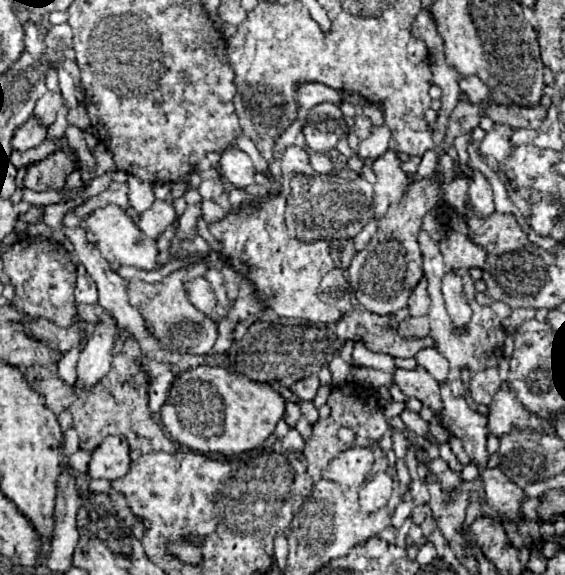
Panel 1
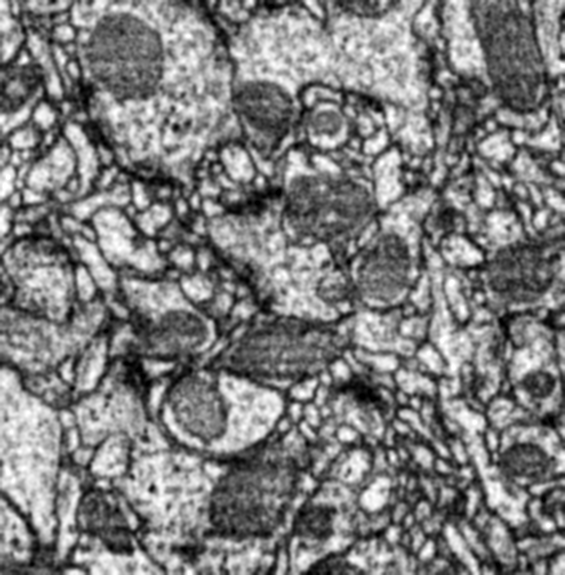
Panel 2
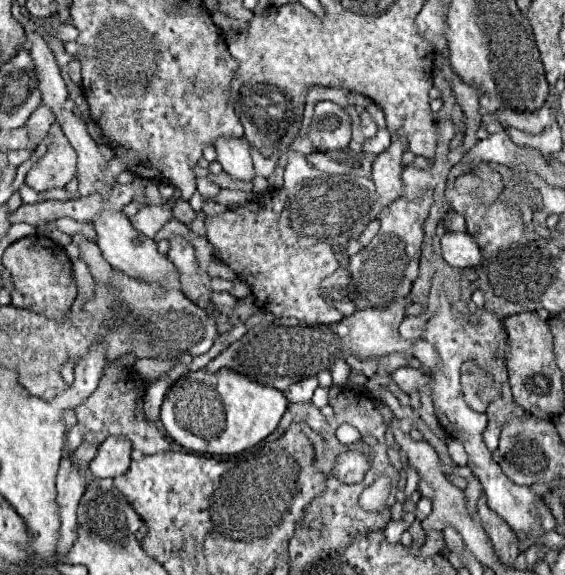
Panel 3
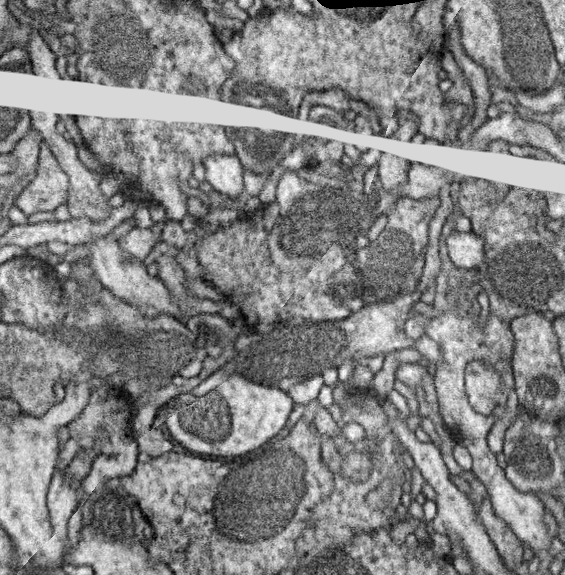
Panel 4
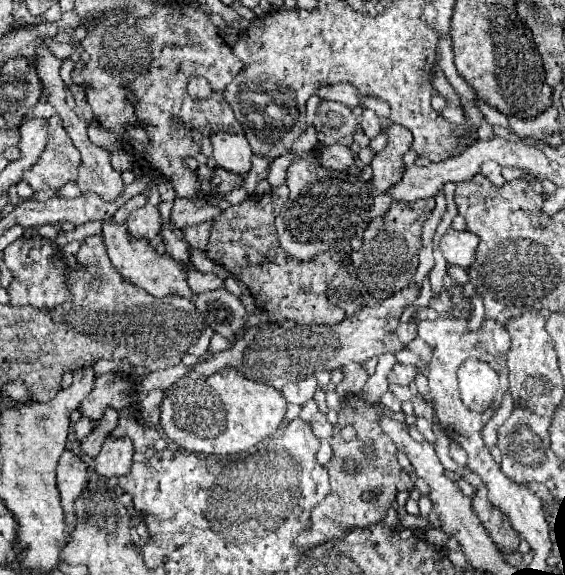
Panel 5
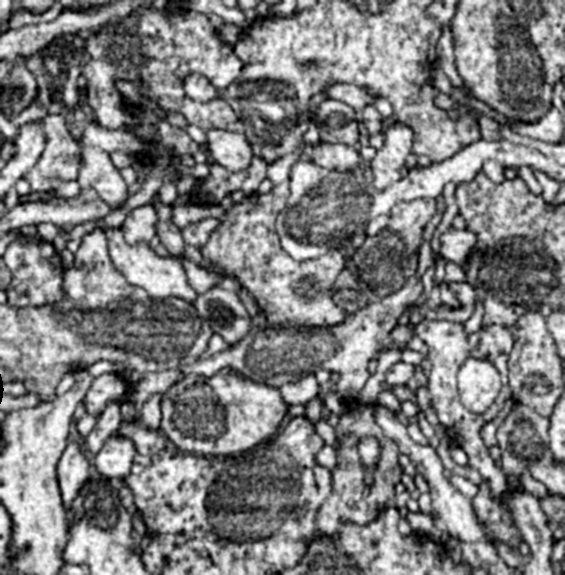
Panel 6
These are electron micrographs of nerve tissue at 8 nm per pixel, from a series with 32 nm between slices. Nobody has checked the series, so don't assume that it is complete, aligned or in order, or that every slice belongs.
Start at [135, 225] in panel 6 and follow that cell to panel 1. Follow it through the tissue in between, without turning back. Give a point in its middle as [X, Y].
[153, 222]

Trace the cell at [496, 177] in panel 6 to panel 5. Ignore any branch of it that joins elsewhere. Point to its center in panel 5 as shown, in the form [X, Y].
[491, 170]

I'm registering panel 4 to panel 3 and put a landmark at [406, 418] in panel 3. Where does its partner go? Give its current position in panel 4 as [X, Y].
[412, 417]

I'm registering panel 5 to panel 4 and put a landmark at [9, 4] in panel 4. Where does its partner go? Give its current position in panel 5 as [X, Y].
[13, 11]

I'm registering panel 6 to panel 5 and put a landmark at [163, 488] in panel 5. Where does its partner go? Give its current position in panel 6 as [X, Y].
[163, 488]

